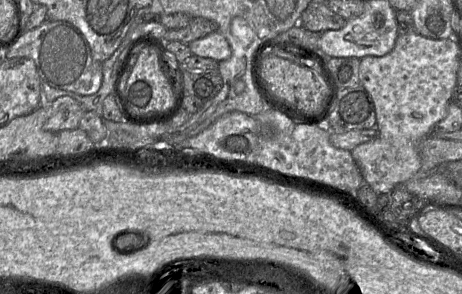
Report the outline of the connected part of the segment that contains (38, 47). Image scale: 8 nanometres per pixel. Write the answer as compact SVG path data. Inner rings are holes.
M46 19L40 26L24 31L19 40L8 49L7 59L31 58L36 65L42 83L60 89L71 91L80 95L95 94L102 83L102 63L92 57L89 45L81 32L66 21Z

